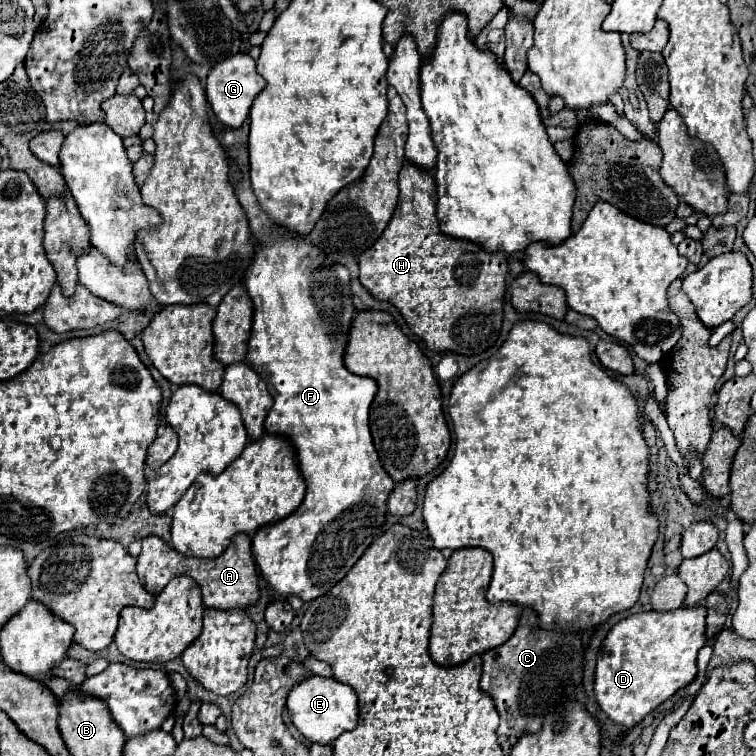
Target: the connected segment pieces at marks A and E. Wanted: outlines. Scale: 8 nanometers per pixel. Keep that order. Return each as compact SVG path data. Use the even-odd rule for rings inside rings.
M235 534L221 556L207 558L207 560L183 556L175 552L159 536L145 536L141 542L143 542L143 548L137 558L137 576L151 594L159 594L173 576L191 576L201 586L203 604L207 608L219 608L219 610L245 608L249 604L255 604L259 598L257 566L251 556L251 536L249 534Z
M309 676L297 684L287 696L287 710L295 728L309 742L317 744L333 744L333 740L337 740L345 730L353 730L359 718L355 690L335 678L323 676Z

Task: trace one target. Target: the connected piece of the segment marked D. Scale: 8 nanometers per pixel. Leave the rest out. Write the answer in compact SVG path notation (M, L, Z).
M677 608L669 612L641 612L619 620L603 640L603 650L595 666L595 700L607 718L625 728L639 724L649 712L669 700L679 688L687 686L697 674L697 652L703 648L705 640L705 616L707 610L701 608Z

